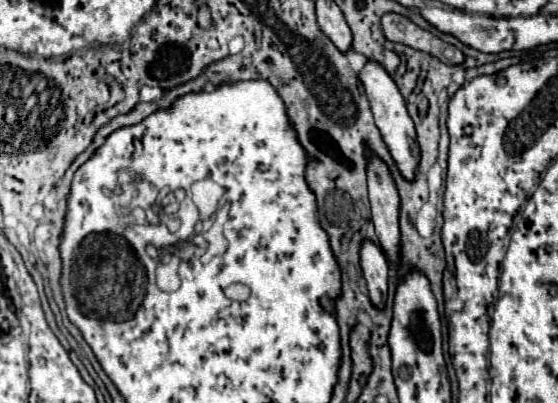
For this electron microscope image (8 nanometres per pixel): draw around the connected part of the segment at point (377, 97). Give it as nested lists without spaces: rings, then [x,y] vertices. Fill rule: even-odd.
[[[366,61],[366,65],[360,71],[360,81],[362,81],[364,89],[366,89],[366,97],[370,101],[370,107],[372,107],[374,119],[376,119],[376,127],[380,129],[384,143],[388,145],[400,173],[406,179],[412,179],[414,171],[416,171],[416,165],[420,161],[420,149],[418,149],[418,143],[416,143],[414,123],[412,123],[412,119],[410,119],[410,115],[406,111],[404,97],[400,95],[398,85],[394,83],[394,79],[388,75],[388,71],[382,65],[376,65],[376,61]]]

